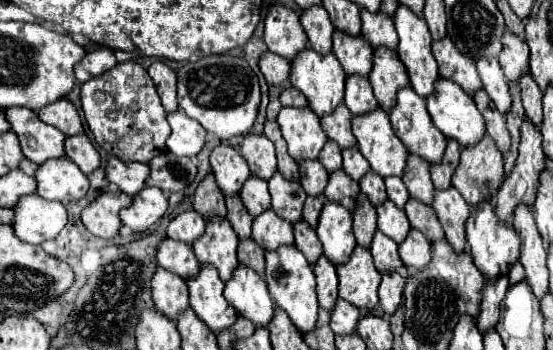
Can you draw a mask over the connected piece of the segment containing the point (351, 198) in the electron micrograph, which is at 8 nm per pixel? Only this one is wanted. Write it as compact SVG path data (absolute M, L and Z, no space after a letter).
M344 171L338 173L330 173L328 175L328 185L324 189L324 195L328 201L336 201L340 205L344 205L346 209L354 211L356 205L356 195L360 193L360 187L356 181L350 181L350 177L346 177Z

